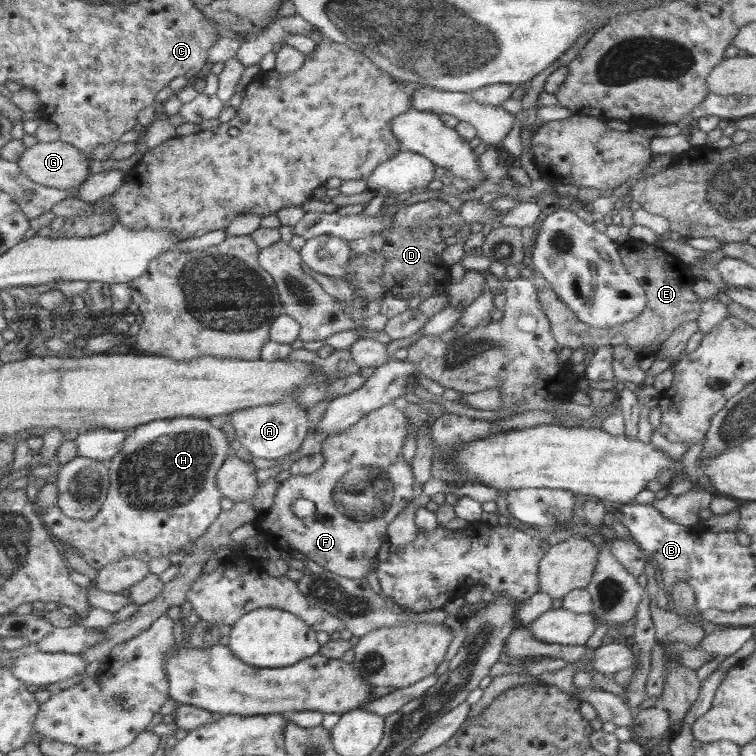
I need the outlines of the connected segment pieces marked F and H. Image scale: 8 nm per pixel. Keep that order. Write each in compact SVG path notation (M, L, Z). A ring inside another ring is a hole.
M391 404L366 414L357 424L355 424L355 426L350 430L347 430L347 432L337 435L333 434L331 437L323 439L321 441L321 452L326 458L323 467L310 475L291 474L288 479L281 482L277 489L277 494L275 494L277 495L275 504L271 506L271 510L267 510L265 514L259 515L256 521L253 522L256 530L265 538L268 538L271 543L274 540L277 540L277 546L287 546L288 551L297 550L302 552L306 559L312 560L322 568L325 568L326 571L350 579L367 578L367 574L369 574L370 570L378 570L379 563L381 563L381 559L384 556L384 548L389 544L389 536L387 536L389 524L391 524L403 510L408 510L410 508L409 504L411 504L411 501L415 498L415 495L413 495L413 486L415 486L416 476L414 475L412 463L407 462L407 460L403 458L403 442L405 442L405 438L407 437L405 436L407 435L407 421L404 409L396 408ZM301 498L307 498L317 503L317 518L299 518L299 516L293 512L293 503L295 503L295 500Z
M192 416L154 420L136 426L119 454L108 463L111 486L106 501L93 520L82 522L69 518L58 505L41 508L41 517L61 544L79 549L97 570L123 556L135 556L147 562L160 556L176 558L181 548L190 540L203 536L223 511L224 493L217 486L217 473L229 458L230 443L225 432L216 427L210 419Z

